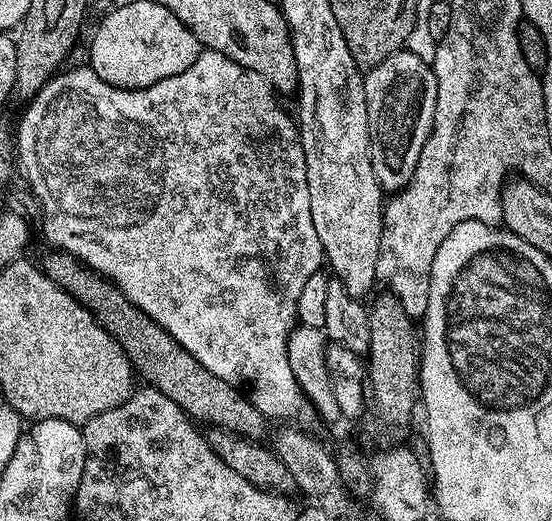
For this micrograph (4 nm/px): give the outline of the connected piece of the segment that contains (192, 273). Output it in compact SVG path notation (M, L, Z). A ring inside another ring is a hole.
M204 49L197 56L197 60L193 64L189 64L189 68L185 68L185 72L170 74L165 80L140 90L126 90L120 86L109 84L105 80L101 80L101 76L97 76L97 72L93 72L86 65L79 66L76 70L66 70L64 69L56 74L55 77L50 78L41 88L41 92L37 92L37 96L26 103L24 110L27 111L24 112L23 119L19 122L19 134L17 130L17 162L18 165L19 162L23 165L23 174L27 177L27 182L31 185L31 190L35 193L35 198L39 201L40 208L43 209L43 230L47 233L48 240L51 241L50 245L54 249L63 250L66 254L80 258L90 270L103 274L107 277L107 281L119 286L121 292L125 292L125 296L129 296L129 300L133 300L133 304L137 304L137 308L141 308L153 321L161 324L161 328L165 328L165 332L169 332L169 336L173 336L173 340L177 340L177 344L181 344L181 348L185 348L185 352L189 352L197 360L201 360L201 364L205 364L205 368L209 368L209 372L213 372L213 376L221 376L221 380L225 380L231 386L242 390L245 397L263 413L264 418L274 420L274 418L297 417L303 409L308 409L309 403L303 395L303 389L299 387L297 380L293 376L293 368L289 368L287 340L291 337L291 331L297 325L299 317L297 300L301 300L301 288L305 288L305 280L309 280L309 276L320 273L325 259L321 248L321 240L317 240L317 228L313 228L313 212L309 212L309 184L305 176L305 152L299 139L299 127L296 119L292 115L290 118L279 107L278 100L280 101L280 99L277 97L276 91L263 77L257 72L253 72L233 60L229 60L229 56L225 56L216 50ZM218 330L239 330L239 334L215 334Z

